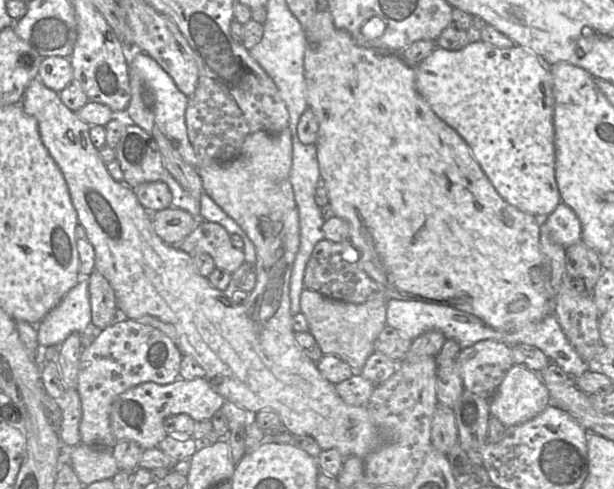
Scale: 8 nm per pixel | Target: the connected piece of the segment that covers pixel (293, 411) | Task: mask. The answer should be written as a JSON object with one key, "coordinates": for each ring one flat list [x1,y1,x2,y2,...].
{"coordinates":[[37,77,32,79,27,86,21,105,24,111,37,119,38,131,41,141,50,156,54,159,61,170,67,183,72,204,77,212,78,223,85,229,89,242,94,249,94,269,97,270,110,284,115,295,115,304,123,314,123,317,129,319,139,319,145,316,151,316,160,322,170,324,175,332,175,344,183,356,193,357,205,371,205,379,212,389,226,399,235,403,244,410,254,412,260,410,275,411,281,418,281,421,289,431,294,435,311,435,315,438,322,450,336,448,346,458,348,456,358,456,365,458,367,454,381,445,383,437,380,429,373,422,367,406,353,406,347,404,337,393,335,384,328,381,318,370,316,363,308,358,297,346,294,339,294,329,292,326,291,300,290,300,290,278,295,257,300,246,300,225,297,204,294,198,292,184,290,182,290,169,292,165,292,134,289,127,286,127,279,133,267,133,265,131,256,131,246,137,243,142,240,154,229,162,213,163,211,165,198,169,201,177,203,191,229,216,231,217,247,234,253,242,256,249,256,262,253,270,256,273,256,284,253,290,248,294,248,298,243,304,232,303,228,296,210,285,206,277,203,277,197,271,193,258,188,253,180,250,177,245,166,244,154,231,150,220,150,213,138,201,132,188,125,182,117,182,109,174,106,163,99,156,98,150,92,144,90,139,90,125,81,120,76,113,67,108,60,100,59,93,47,88]]}

